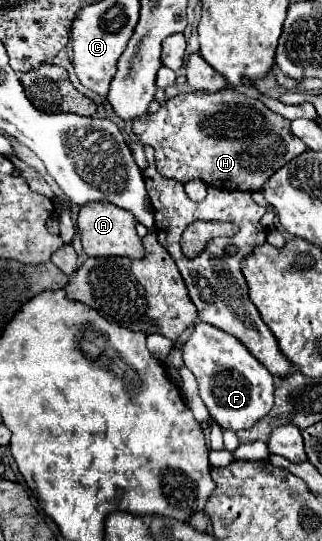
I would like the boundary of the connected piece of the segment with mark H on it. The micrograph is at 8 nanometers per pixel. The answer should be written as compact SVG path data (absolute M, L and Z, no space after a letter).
M236 89L218 93L180 93L156 111L134 121L134 133L142 145L154 147L156 169L168 179L188 183L200 179L206 185L230 191L262 191L274 171L306 151L306 145L292 135L288 123L268 121L262 131L252 129L248 103L256 103Z

